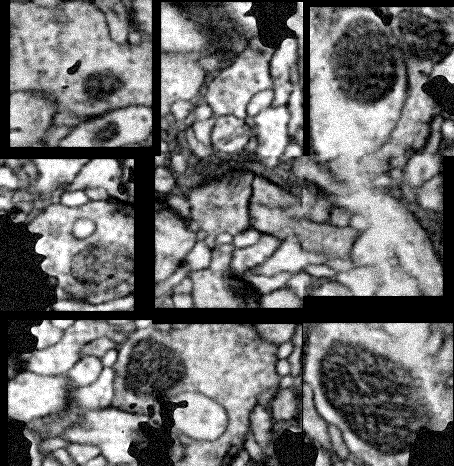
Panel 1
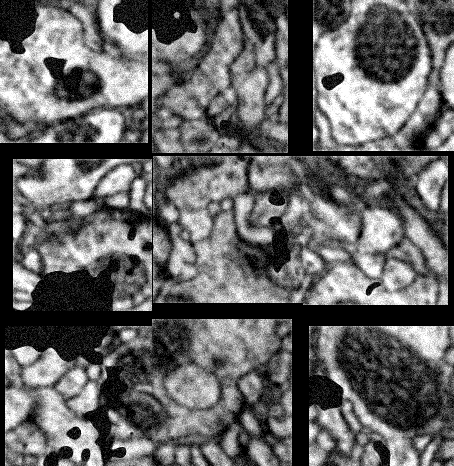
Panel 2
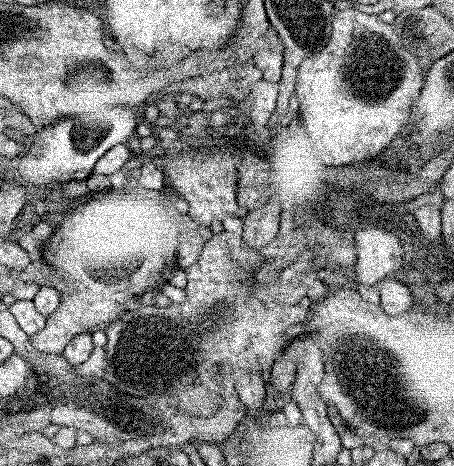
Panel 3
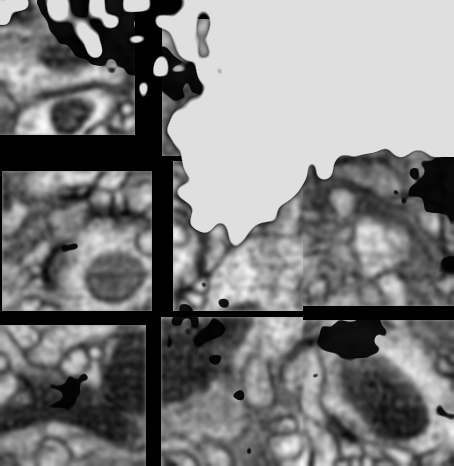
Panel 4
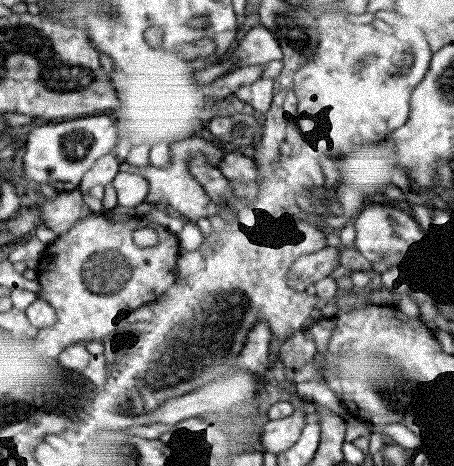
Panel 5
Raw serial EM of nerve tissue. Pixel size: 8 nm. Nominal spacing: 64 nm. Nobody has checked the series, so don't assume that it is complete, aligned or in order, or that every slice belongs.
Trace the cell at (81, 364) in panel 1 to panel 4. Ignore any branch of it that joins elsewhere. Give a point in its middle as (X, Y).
(75, 362)

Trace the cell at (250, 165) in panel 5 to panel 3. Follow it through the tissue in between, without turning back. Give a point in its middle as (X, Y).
(258, 183)

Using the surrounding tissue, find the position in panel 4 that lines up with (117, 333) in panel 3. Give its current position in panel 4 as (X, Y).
(111, 347)

